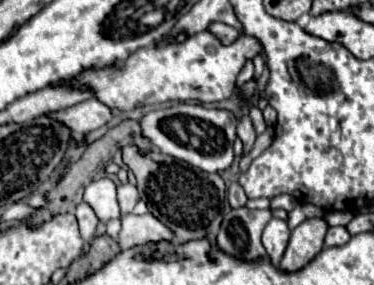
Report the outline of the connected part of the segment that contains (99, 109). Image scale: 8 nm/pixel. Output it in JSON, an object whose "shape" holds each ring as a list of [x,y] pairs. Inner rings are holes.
{"shape":[[[86,100],[86,104],[76,104],[74,108],[52,112],[52,116],[58,116],[62,124],[66,124],[72,132],[92,132],[108,122],[112,122],[112,110],[102,104],[100,100]]]}

